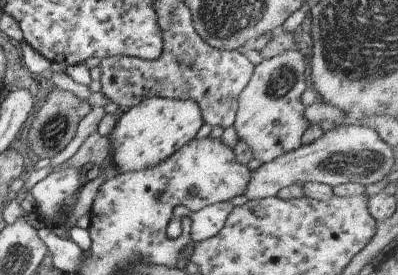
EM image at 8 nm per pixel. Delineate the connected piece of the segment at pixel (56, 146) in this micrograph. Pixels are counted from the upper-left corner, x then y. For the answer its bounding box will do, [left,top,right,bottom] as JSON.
[27,90,90,160]

